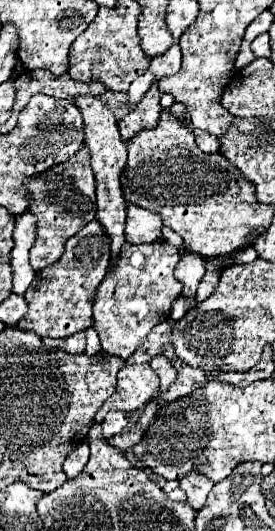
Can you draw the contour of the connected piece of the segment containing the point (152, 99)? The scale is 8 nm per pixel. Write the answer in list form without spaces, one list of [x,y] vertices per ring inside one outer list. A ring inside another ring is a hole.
[[[152,84],[150,90],[144,94],[144,98],[134,106],[134,110],[118,122],[122,140],[130,140],[140,130],[154,128],[158,124],[158,114],[162,110],[158,102],[160,102],[160,92],[158,86]]]

